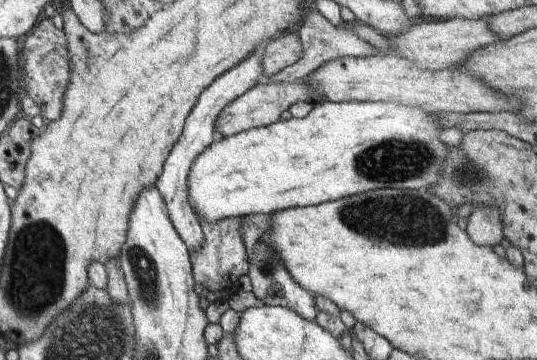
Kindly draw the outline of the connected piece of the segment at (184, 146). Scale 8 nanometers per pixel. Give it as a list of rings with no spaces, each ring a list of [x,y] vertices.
[[[265,40],[236,66],[216,77],[215,81],[203,90],[203,93],[198,97],[197,103],[195,103],[189,112],[182,134],[166,157],[163,171],[156,181],[155,187],[159,190],[161,197],[166,202],[171,223],[174,225],[175,231],[178,231],[179,237],[182,237],[182,240],[186,243],[190,252],[198,250],[204,244],[201,221],[199,221],[197,214],[188,204],[188,175],[192,161],[215,140],[213,139],[216,131],[214,123],[218,113],[221,113],[221,110],[229,102],[237,99],[240,95],[243,95],[243,93],[249,91],[249,89],[262,81],[264,73],[262,59],[265,46],[268,43],[269,41]]]

